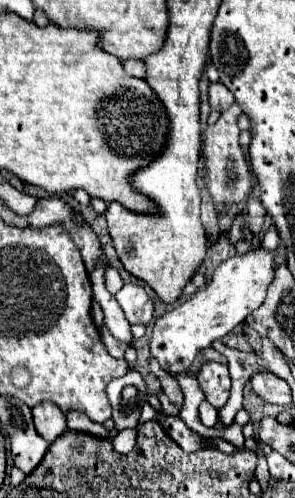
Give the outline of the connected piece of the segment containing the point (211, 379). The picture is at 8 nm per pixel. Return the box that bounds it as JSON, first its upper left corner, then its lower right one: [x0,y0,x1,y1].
[198,363,230,409]

